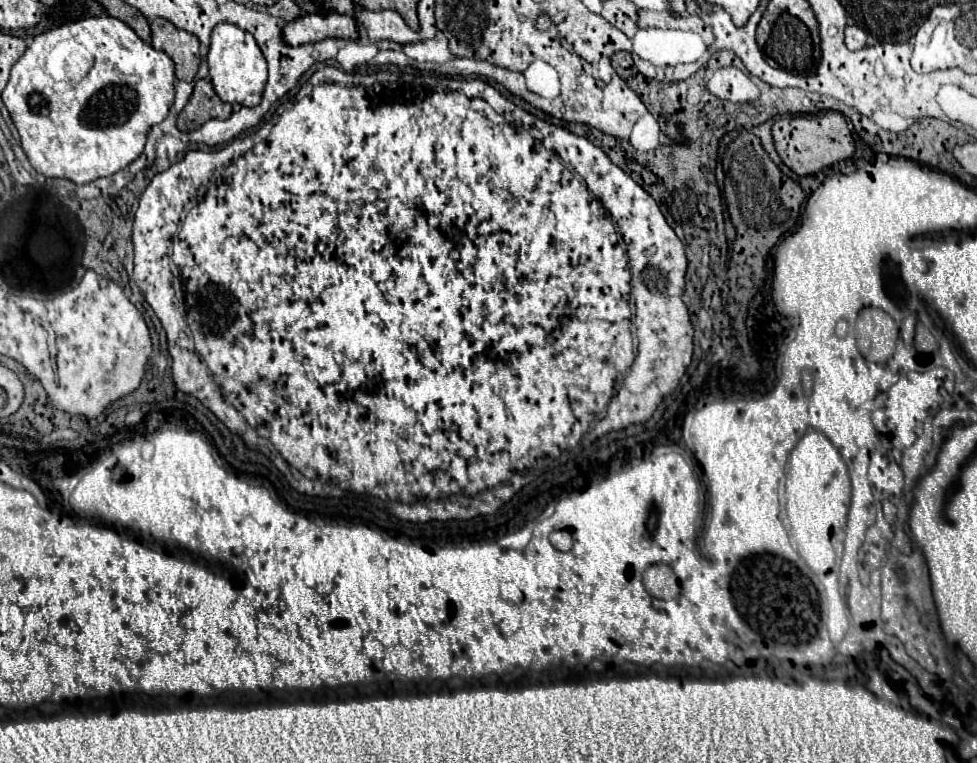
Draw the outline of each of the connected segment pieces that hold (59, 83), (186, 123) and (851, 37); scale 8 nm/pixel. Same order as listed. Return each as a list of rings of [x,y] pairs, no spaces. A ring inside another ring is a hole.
[[[94,16],[94,18],[86,18],[86,20],[78,20],[78,22],[70,22],[70,24],[58,26],[58,28],[52,28],[52,30],[36,36],[34,42],[20,56],[20,60],[12,66],[10,80],[2,92],[2,100],[20,132],[22,148],[24,148],[32,168],[48,178],[66,178],[66,180],[72,180],[74,184],[82,186],[82,184],[90,184],[96,178],[108,178],[108,176],[116,174],[118,170],[126,168],[130,162],[134,162],[142,154],[150,126],[160,124],[168,116],[168,110],[174,102],[174,78],[176,78],[174,62],[166,52],[154,50],[150,44],[140,40],[138,34],[130,26],[126,26],[122,20],[112,18],[112,16]]]
[[[198,80],[194,92],[178,116],[178,128],[182,132],[192,132],[212,118],[228,118],[232,114],[232,104],[226,104],[214,92],[210,80]]]
[[[848,26],[846,28],[846,46],[850,50],[864,48],[866,40],[868,40],[868,32],[864,32],[862,28],[858,28],[858,26]]]

